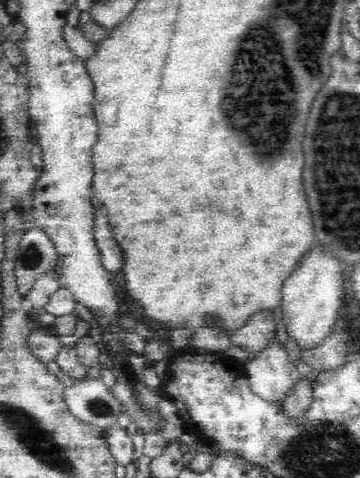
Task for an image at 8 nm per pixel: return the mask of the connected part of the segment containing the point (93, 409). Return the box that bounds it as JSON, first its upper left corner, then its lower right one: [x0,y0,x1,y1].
[62,377,122,427]

